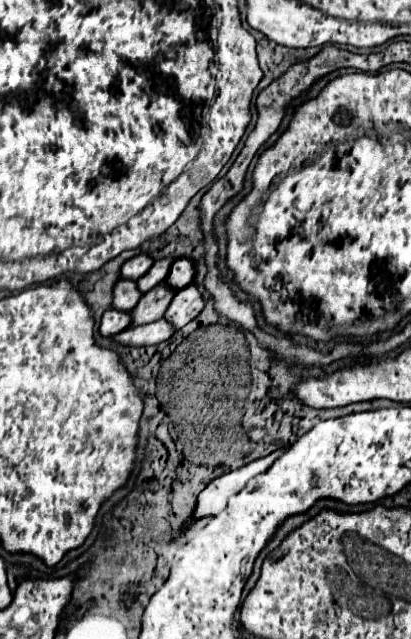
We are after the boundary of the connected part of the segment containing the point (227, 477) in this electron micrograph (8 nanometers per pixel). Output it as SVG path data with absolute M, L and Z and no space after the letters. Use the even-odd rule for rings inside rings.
M290 446L280 448L280 450L276 450L276 452L272 452L272 454L264 456L264 458L258 458L258 460L238 468L238 470L232 470L232 472L220 476L220 478L212 480L206 486L206 490L198 496L198 506L196 506L194 516L202 518L202 516L220 514L228 506L230 498L244 490L244 486L250 482L250 478L254 478L258 474L264 474L276 462L276 458L280 458L288 448Z

